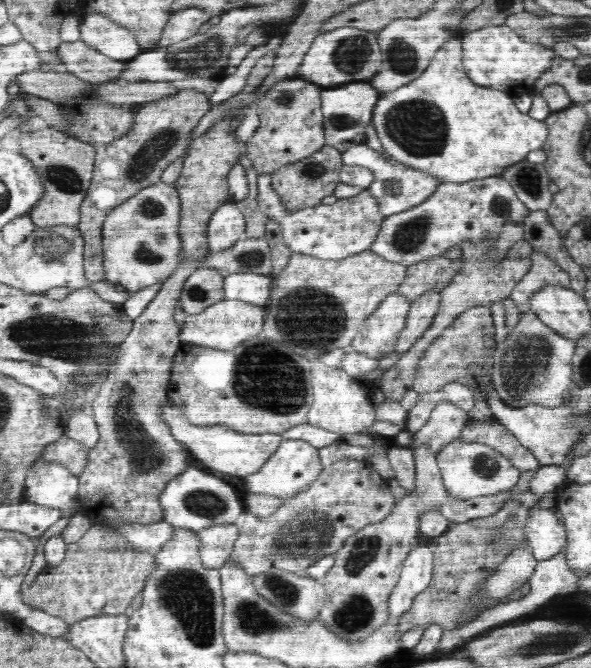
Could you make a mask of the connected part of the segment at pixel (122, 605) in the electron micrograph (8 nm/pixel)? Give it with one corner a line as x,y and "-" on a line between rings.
93,525
74,544
66,545
65,560
47,573
41,573
31,585
21,590
22,600
32,608
76,624
93,616
122,614
132,598
144,590
148,574
157,570
154,553
134,550
100,550
92,544
92,534
102,525

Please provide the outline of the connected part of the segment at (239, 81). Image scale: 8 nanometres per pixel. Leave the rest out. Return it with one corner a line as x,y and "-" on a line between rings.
254,48
246,59
236,67
236,72
231,75
221,76
220,85
213,94
210,94
209,102
212,105
222,104
222,102
236,96
237,94
248,90
246,80
248,80
248,74
255,67
258,62
258,50

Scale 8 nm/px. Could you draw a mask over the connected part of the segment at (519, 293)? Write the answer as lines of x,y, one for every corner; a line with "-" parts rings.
533,251
529,259
532,261
531,267
522,280
516,284
510,296
520,312
524,313
531,309
530,297
534,292
538,292
538,289
546,285
568,287
570,284
570,275
546,253

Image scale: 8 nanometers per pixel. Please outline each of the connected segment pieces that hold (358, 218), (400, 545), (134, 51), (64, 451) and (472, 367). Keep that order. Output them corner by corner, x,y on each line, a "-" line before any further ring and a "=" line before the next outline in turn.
258,174
257,201
259,210
280,223
284,242
293,252
319,258
342,260
347,256
368,251
376,240
380,225
385,219
380,214
377,200
364,188
356,196
338,199
334,204
317,204
302,210
288,211
286,205
272,188
271,174
=
420,445
413,451
415,454
416,492
408,494
398,501
393,512
381,522
370,524
356,535
346,539
344,546
336,550
334,567
326,573
323,584
329,594
327,601
319,612
319,619
328,631
354,642
369,638
388,620
388,598
401,575
402,564
408,553
422,538
420,518
428,512
440,512
450,525
482,519
501,510
509,501
518,501
524,510
534,507
543,496
524,491
514,493
512,489
494,494
494,496
475,497
469,500
452,499
443,486
435,452
430,445
=
88,12
86,17
76,16
80,24
81,40
101,54
118,61
130,62
140,54
138,42
128,29
110,21
101,12
=
62,436
57,441
43,447
37,460
43,458
65,466
72,474
78,476
85,467
89,448
70,437
=
478,305
467,308
423,352
413,376
413,389
417,393
434,392
449,382
458,381
472,388
476,395
472,410
467,412
467,424
494,421
493,412
485,399
485,388
492,383
491,368
496,345
495,324
489,307

